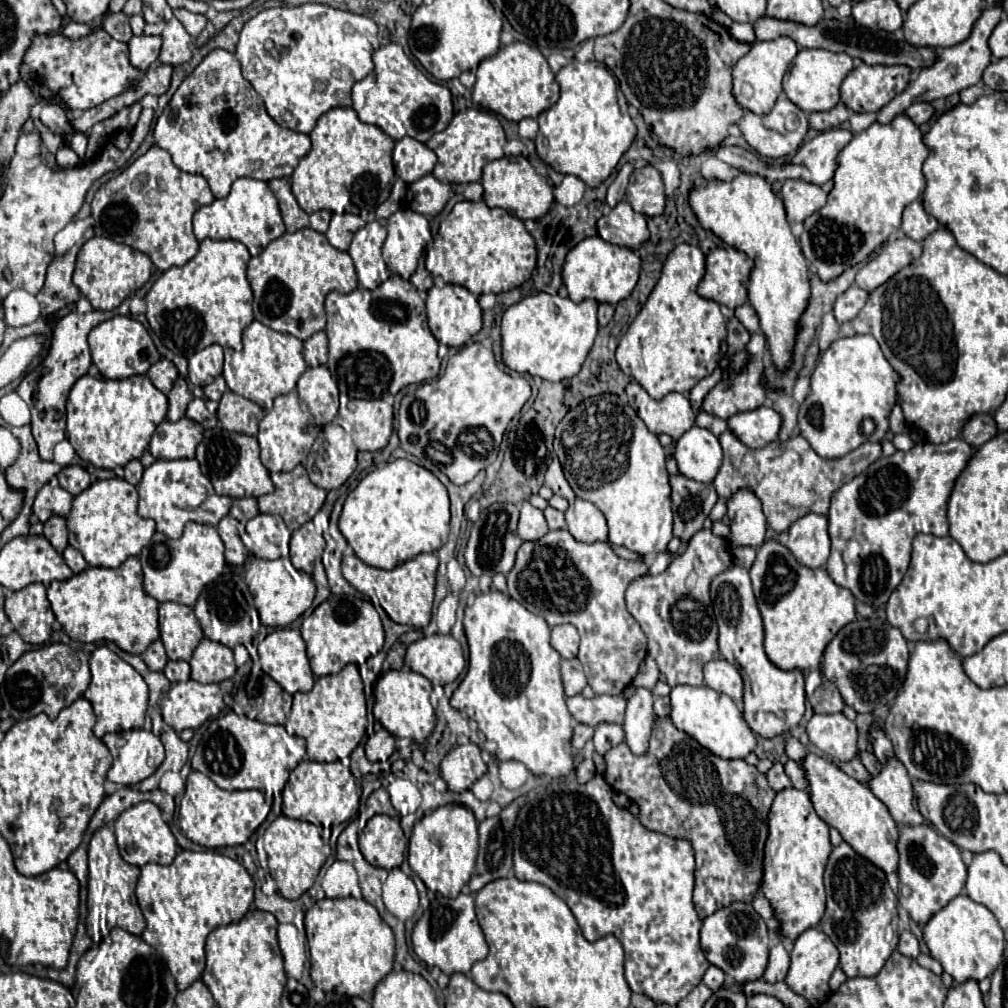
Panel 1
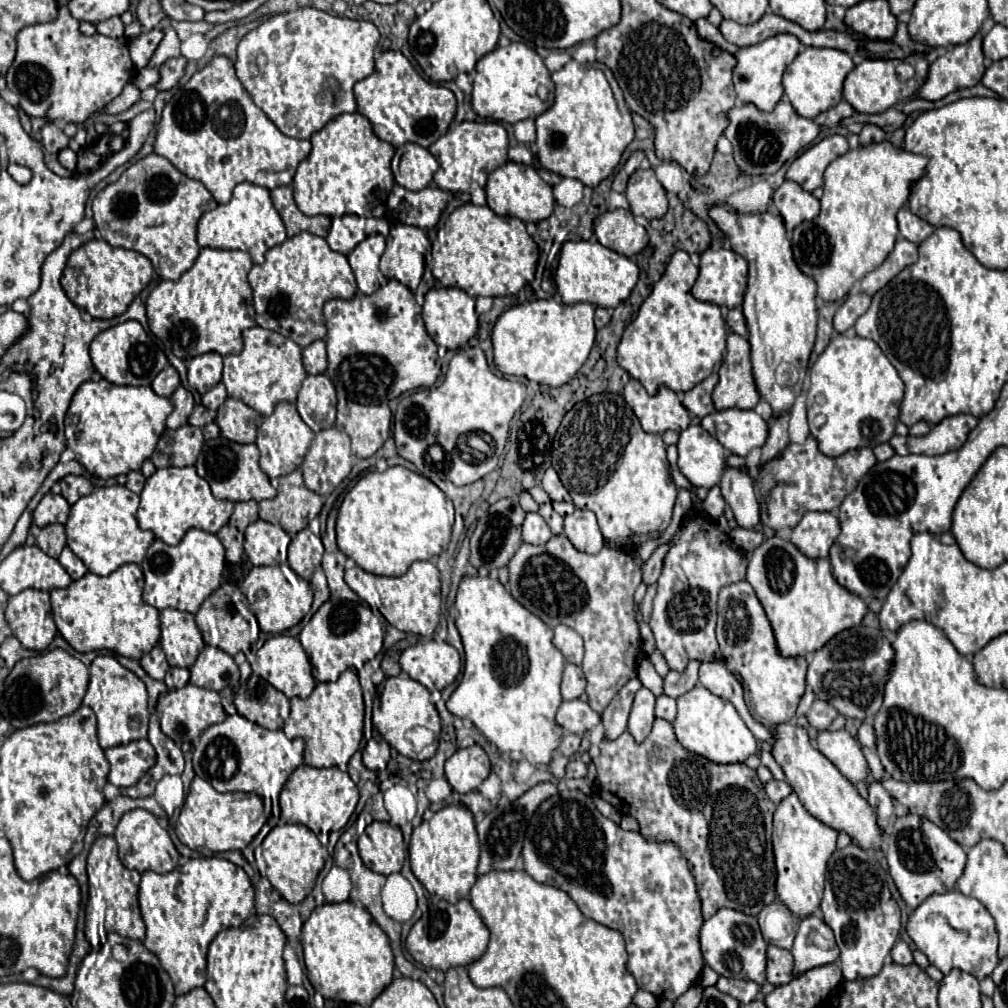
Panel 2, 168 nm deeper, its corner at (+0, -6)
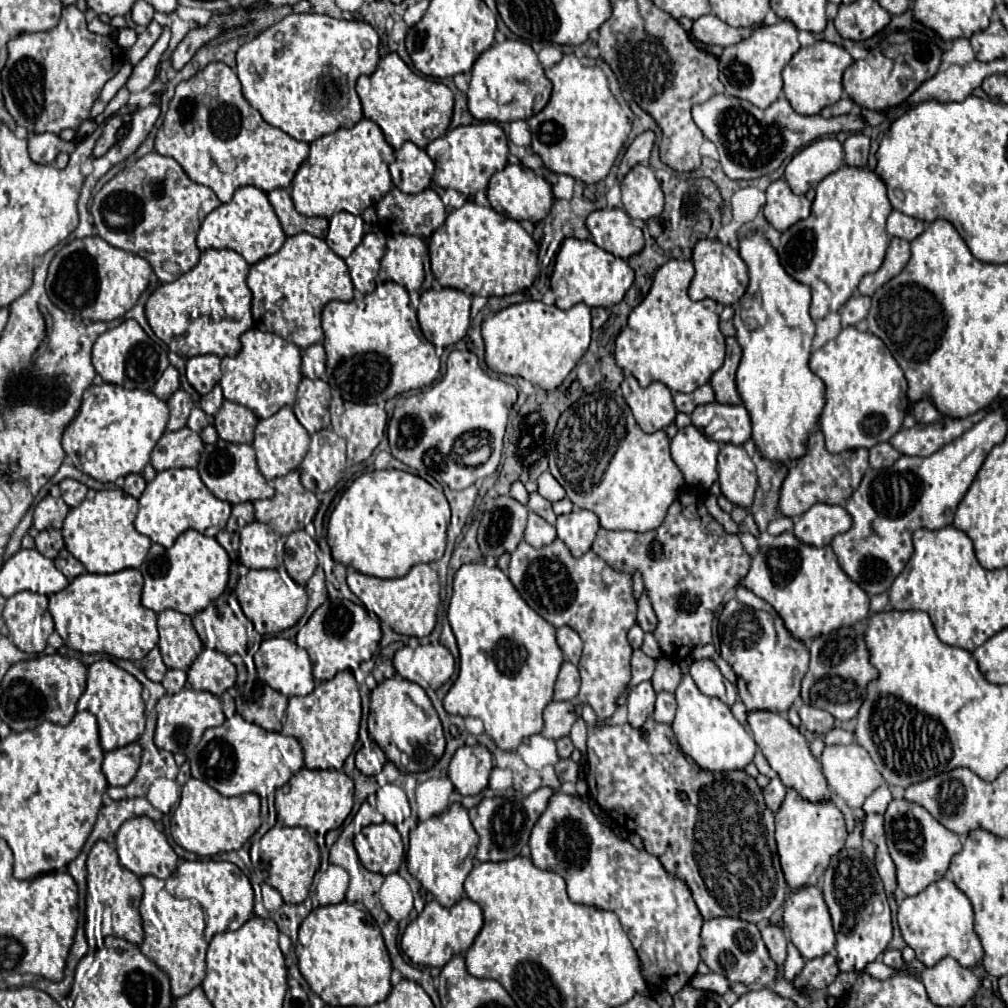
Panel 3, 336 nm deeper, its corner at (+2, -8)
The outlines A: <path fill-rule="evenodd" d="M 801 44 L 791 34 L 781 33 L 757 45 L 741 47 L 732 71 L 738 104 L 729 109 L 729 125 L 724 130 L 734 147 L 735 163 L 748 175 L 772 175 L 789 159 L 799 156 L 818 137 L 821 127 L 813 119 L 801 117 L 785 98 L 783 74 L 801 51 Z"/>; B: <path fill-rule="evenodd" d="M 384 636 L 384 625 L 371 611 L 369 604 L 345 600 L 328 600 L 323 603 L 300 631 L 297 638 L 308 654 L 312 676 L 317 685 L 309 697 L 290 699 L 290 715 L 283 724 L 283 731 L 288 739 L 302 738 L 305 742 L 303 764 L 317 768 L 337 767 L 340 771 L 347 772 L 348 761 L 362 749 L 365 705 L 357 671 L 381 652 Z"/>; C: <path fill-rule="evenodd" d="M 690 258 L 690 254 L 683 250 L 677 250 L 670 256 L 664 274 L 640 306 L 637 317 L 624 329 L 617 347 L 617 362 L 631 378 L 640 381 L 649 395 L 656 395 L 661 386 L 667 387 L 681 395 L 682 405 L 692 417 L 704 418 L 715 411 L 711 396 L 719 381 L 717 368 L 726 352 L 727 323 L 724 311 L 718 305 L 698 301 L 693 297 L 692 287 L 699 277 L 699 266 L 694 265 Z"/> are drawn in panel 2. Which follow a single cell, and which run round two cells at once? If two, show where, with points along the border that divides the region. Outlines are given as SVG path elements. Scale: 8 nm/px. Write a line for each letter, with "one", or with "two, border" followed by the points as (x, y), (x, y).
A: two, border (783, 96), (770, 111), (760, 110), (751, 103), (738, 103)
B: two, border (356, 671), (350, 667), (333, 681), (317, 682)
C: two, border (716, 370), (698, 384), (685, 390), (681, 395)

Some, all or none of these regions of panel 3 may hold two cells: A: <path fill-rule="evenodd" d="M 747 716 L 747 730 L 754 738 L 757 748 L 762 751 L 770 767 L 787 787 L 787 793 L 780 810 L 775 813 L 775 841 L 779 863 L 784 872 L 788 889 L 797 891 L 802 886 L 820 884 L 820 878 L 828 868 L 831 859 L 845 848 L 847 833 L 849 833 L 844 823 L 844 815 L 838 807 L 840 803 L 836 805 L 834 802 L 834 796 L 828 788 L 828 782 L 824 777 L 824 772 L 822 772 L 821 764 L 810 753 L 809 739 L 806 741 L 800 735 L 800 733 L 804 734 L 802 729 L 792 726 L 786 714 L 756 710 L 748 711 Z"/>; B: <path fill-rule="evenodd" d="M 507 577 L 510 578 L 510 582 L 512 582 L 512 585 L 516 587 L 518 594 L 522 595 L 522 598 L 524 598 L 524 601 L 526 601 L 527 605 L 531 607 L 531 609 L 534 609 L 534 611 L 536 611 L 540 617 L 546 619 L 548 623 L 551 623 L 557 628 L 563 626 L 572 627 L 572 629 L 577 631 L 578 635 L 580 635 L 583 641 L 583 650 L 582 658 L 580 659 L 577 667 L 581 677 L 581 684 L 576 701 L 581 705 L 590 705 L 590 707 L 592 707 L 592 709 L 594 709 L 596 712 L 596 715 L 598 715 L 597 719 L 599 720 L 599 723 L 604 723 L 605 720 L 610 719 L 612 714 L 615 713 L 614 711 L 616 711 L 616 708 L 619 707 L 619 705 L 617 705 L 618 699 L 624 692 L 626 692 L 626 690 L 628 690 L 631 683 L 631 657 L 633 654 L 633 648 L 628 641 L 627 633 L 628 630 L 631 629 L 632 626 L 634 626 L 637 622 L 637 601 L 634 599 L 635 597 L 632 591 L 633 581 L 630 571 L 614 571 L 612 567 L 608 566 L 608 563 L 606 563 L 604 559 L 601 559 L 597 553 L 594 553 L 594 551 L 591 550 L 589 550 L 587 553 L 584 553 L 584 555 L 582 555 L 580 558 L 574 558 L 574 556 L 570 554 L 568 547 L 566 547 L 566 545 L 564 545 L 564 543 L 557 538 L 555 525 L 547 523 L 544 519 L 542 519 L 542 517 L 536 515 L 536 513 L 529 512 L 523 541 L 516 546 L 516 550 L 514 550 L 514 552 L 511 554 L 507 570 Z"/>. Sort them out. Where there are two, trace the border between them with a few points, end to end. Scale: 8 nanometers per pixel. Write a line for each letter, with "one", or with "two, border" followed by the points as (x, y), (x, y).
A: two, border (787, 788), (791, 786), (801, 796), (810, 801), (832, 798)
B: two, border (556, 537), (552, 542), (538, 548), (525, 539), (523, 540)

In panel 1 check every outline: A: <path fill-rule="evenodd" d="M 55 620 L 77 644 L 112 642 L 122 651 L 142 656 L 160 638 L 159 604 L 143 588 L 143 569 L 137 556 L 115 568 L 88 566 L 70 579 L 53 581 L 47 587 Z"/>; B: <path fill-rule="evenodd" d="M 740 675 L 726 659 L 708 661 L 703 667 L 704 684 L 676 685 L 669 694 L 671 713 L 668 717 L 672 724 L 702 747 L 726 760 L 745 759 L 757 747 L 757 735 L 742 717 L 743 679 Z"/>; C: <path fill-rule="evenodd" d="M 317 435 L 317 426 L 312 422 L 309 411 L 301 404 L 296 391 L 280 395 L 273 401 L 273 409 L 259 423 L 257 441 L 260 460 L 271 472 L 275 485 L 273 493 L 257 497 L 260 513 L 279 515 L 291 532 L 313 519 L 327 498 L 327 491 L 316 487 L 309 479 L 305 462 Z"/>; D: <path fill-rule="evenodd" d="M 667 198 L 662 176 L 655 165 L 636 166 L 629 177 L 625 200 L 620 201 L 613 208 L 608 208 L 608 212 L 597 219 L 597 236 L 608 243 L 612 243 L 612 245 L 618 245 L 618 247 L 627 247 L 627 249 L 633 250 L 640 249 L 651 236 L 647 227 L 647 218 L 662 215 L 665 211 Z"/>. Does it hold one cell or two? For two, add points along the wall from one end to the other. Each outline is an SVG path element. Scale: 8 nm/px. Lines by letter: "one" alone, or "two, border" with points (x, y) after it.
A: one
B: two, border (704, 684), (727, 694), (740, 707)
C: two, border (303, 465), (300, 463), (287, 471), (271, 472)
D: two, border (624, 200), (636, 211), (646, 218)

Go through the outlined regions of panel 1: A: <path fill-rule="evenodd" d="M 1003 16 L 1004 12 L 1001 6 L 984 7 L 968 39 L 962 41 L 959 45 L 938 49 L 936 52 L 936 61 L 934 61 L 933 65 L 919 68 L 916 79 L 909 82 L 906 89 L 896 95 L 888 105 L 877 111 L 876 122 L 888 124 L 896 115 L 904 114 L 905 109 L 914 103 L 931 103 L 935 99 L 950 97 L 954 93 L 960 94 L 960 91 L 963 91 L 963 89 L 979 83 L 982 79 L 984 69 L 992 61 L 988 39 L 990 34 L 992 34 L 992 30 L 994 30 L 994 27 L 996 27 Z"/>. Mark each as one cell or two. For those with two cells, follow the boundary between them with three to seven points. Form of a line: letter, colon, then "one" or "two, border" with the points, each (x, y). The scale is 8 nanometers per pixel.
A: one

